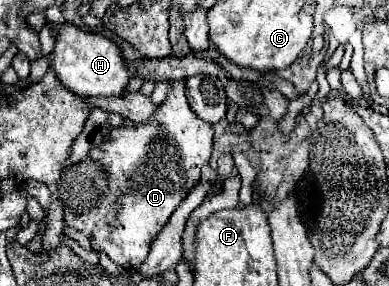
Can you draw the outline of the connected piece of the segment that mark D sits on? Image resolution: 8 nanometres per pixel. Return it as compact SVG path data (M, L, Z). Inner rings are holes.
M171 80L171 90L165 102L157 106L157 114L147 122L125 120L103 138L101 146L89 150L87 158L101 162L109 174L109 194L93 210L65 210L63 220L85 234L93 250L105 252L113 262L125 268L141 266L161 226L199 182L201 170L211 158L211 148L213 126L199 120L189 108L185 80ZM119 168L121 172L117 174Z

